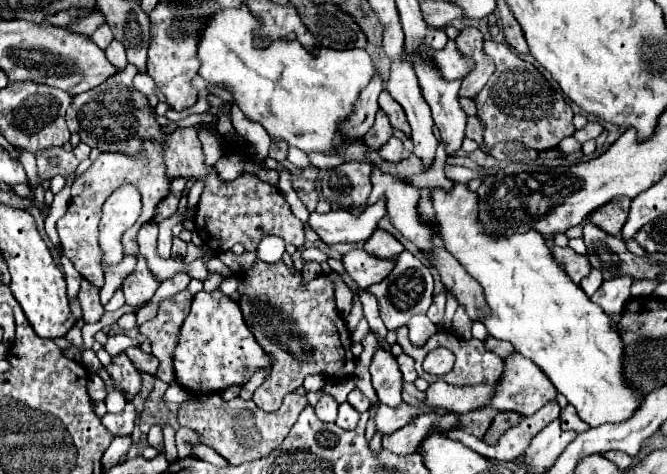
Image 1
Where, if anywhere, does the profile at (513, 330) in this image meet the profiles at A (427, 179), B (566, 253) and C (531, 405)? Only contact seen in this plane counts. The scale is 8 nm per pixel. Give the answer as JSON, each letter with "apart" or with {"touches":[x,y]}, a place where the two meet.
{"A":{"touches":[442,188]},"B":{"touches":[561,267]},"C":{"touches":[539,368]}}

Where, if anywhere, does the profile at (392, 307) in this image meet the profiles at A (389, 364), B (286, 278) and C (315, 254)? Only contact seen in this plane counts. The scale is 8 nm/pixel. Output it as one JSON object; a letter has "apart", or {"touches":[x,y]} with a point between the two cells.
{"A":"apart","B":"apart","C":"apart"}

